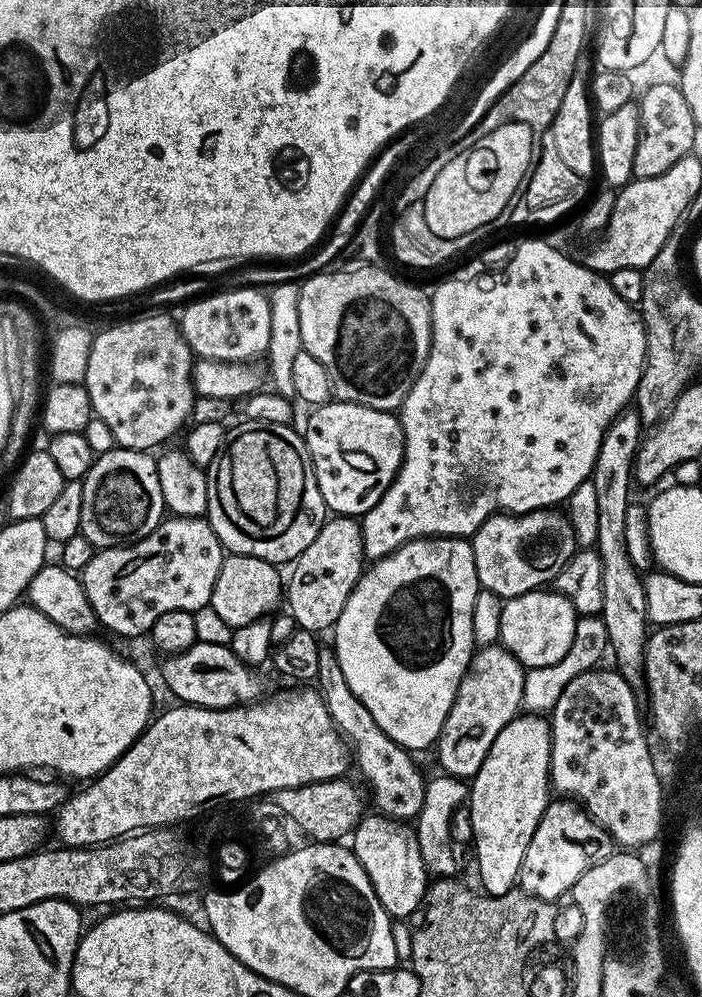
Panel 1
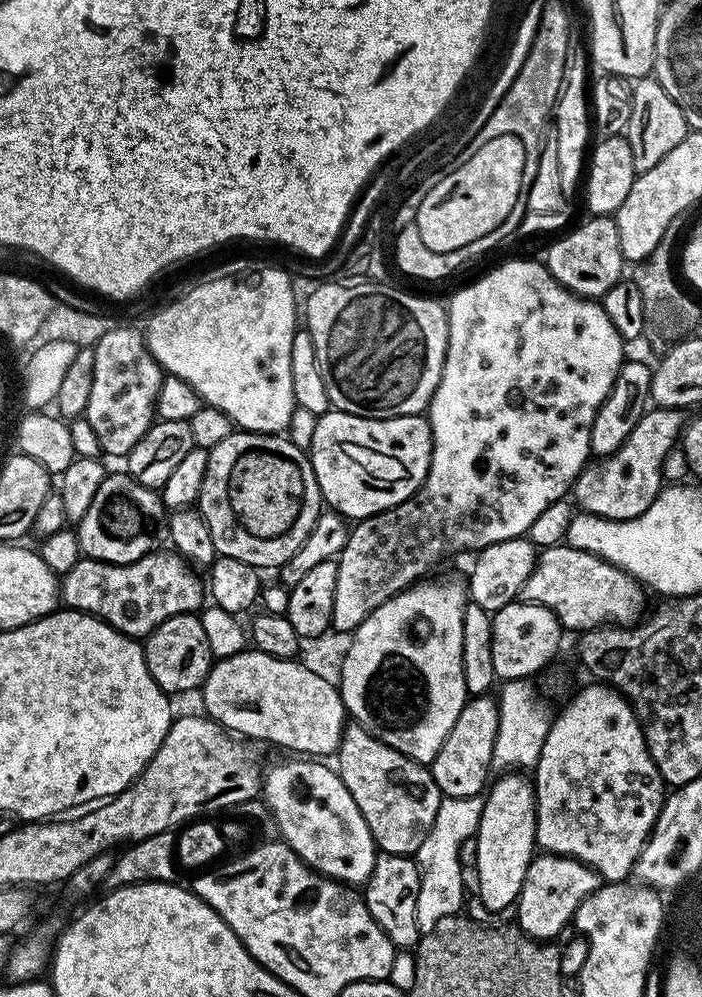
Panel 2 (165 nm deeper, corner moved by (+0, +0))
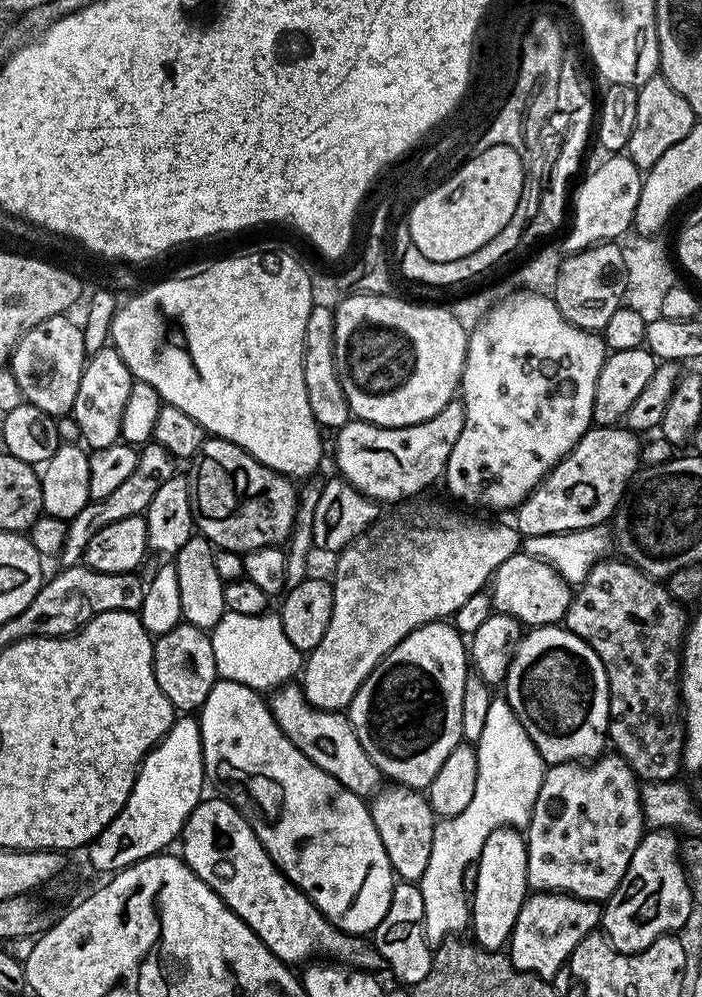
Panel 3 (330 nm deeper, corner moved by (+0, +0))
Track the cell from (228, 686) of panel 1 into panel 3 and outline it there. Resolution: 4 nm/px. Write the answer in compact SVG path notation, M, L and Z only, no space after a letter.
M289 682L275 689L270 696L270 707L272 717L290 738L290 742L294 742L294 746L298 746L298 750L302 750L302 754L306 754L310 762L326 770L326 774L333 776L346 790L358 797L368 798L381 787L382 777L378 766L374 766L370 754L362 750L362 742L358 742L352 721L343 711L327 712L315 708L304 697L303 687L296 682Z

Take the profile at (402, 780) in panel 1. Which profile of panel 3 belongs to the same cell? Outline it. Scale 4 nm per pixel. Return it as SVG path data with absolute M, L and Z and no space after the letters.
M398 783L388 787L392 788L385 787L370 800L374 830L378 830L382 846L386 846L386 858L390 858L393 873L401 881L418 882L422 874L426 874L426 866L430 863L430 846L434 846L434 830L438 818L432 813L430 802L423 791L405 788Z

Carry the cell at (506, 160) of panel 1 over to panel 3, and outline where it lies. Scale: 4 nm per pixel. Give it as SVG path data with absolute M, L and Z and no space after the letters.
M492 148L480 160L472 160L452 184L432 192L407 224L412 228L412 236L416 236L416 244L428 252L426 258L436 256L436 262L452 262L452 256L464 258L464 252L472 254L498 234L500 224L516 208L516 196L524 196L520 193L520 160L508 148Z

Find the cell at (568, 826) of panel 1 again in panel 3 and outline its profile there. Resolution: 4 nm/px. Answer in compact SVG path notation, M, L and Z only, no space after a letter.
M532 892L518 910L518 918L512 927L512 938L507 945L507 955L518 970L555 981L560 967L572 959L572 951L589 934L602 924L602 908L597 901L567 896L564 892Z

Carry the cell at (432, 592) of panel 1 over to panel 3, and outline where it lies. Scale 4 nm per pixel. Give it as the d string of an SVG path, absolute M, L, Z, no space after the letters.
M435 620L406 634L364 679L346 715L381 777L405 788L427 789L442 762L462 742L462 690L470 675L465 637L451 623Z

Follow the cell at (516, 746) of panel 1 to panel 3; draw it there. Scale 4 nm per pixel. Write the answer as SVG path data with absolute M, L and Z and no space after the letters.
M496 828L490 838L486 838L486 846L482 846L482 854L478 864L479 888L470 895L470 932L473 932L475 943L481 948L500 950L511 941L512 927L518 918L518 910L522 910L524 901L529 895L528 886L528 841L515 828Z

